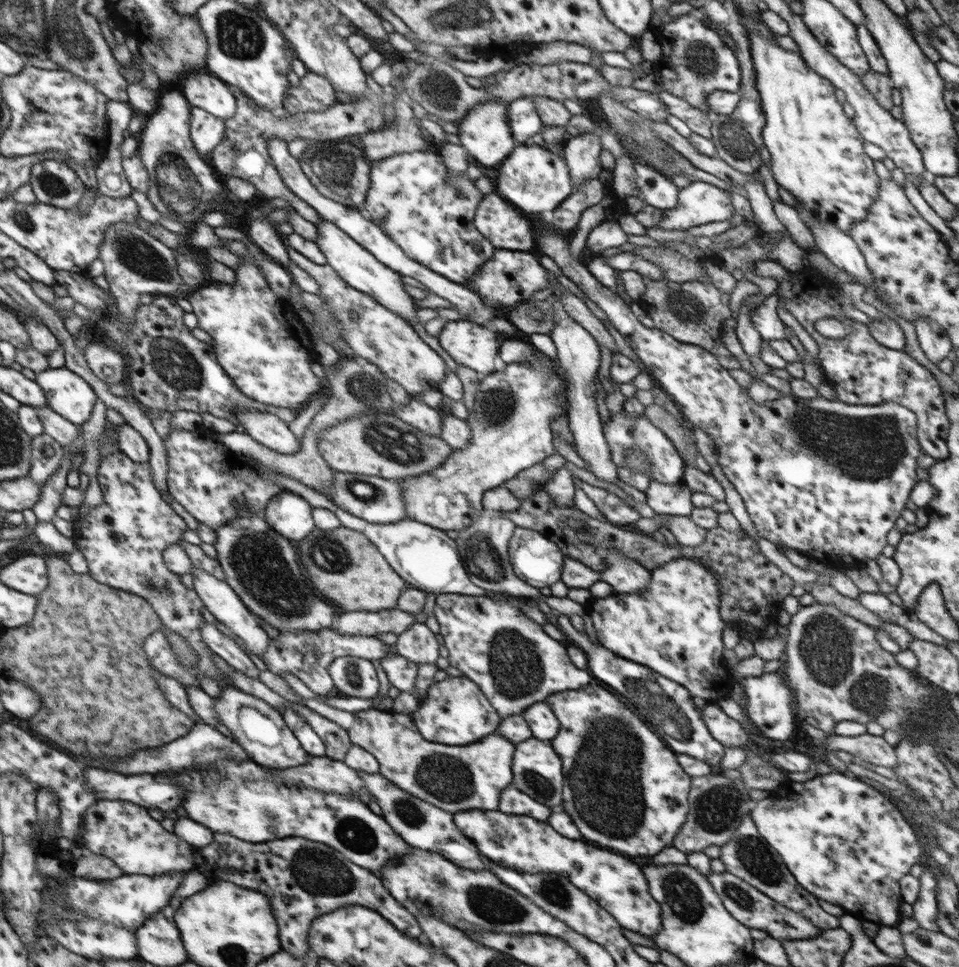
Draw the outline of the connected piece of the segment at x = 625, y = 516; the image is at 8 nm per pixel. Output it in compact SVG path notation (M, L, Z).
M573 474L572 478L574 485L580 486L610 524L629 527L636 520L640 520L640 514L624 502L622 498L618 498L616 494L612 494L612 492L602 490L602 488L596 486L590 486L590 484L582 482L576 474Z

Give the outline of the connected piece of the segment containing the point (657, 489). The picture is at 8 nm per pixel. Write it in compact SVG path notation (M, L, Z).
M652 482L645 492L646 504L658 515L691 516L692 493L685 484L664 485Z

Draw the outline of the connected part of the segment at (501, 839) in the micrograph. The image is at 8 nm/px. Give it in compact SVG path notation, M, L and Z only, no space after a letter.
M488 810L488 812L458 812L454 816L454 822L458 828L480 848L484 856L494 860L496 864L506 864L506 868L516 868L520 872L554 872L554 874L564 874L574 886L578 886L582 892L586 892L592 900L596 900L602 908L606 909L622 926L628 930L634 930L644 936L654 936L660 932L661 910L658 904L649 893L648 883L641 869L641 862L634 864L624 856L618 856L614 852L606 852L602 848L590 846L580 840L568 840L554 832L546 822L538 822L530 816L506 816L498 810Z

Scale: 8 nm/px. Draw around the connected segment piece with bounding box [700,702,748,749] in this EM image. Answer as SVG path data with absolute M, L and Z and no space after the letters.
M708 702L700 709L702 720L711 735L724 746L746 749L748 732L742 724L726 715L717 702Z

